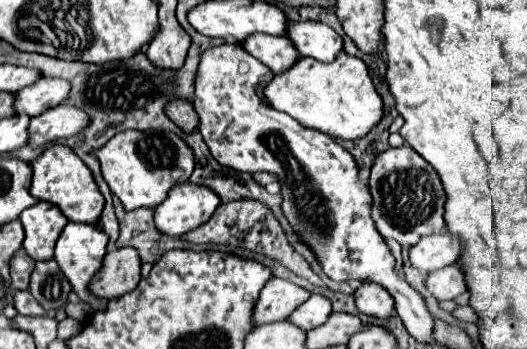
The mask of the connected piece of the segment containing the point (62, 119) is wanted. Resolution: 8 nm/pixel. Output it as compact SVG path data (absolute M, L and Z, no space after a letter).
M59 104L49 112L31 118L29 124L29 146L39 148L61 138L77 136L89 126L89 114L71 104Z

